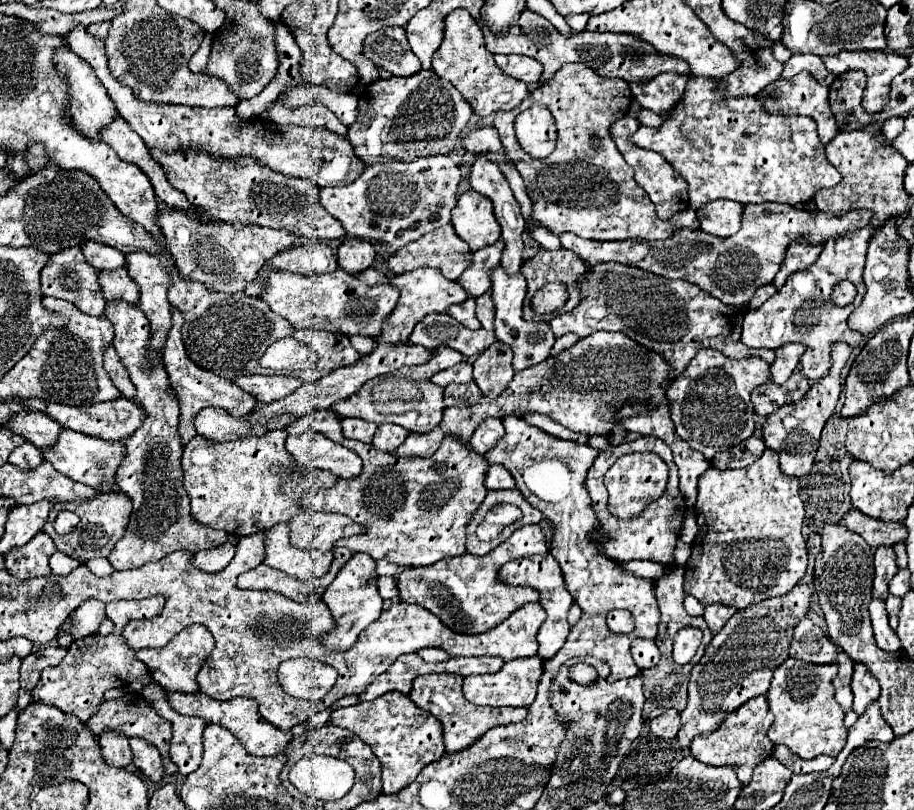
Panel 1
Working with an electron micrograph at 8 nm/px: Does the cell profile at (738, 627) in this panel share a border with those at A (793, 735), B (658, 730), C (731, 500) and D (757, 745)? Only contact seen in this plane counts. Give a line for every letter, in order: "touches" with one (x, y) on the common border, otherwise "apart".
A: touches (772, 674)
B: touches (680, 724)
C: touches (769, 598)
D: touches (723, 720)

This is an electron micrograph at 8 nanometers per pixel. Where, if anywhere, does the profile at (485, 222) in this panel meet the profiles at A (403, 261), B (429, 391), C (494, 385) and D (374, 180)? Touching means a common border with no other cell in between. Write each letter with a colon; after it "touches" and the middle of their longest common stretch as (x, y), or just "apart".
A: touches (460, 237)
B: apart
C: apart
D: touches (451, 211)

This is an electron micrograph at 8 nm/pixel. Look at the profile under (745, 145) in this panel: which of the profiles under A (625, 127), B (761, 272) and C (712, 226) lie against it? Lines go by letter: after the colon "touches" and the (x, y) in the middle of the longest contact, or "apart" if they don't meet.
A: touches (665, 159)
B: touches (774, 202)
C: touches (720, 199)

